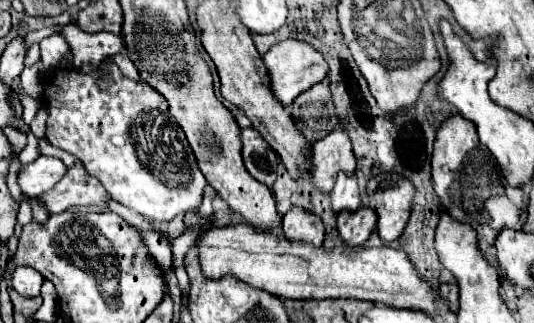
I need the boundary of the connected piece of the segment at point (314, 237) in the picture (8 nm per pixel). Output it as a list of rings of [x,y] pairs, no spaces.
[[[290,207],[282,221],[284,235],[296,241],[310,241],[314,247],[322,247],[324,225],[322,219],[302,207]]]

